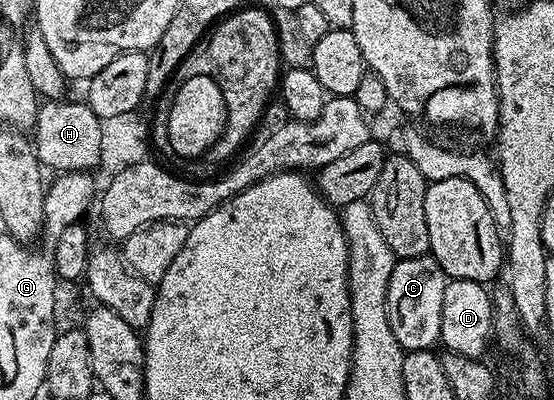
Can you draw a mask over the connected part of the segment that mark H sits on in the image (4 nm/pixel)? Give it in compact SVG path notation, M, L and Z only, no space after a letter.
M68 99L49 100L42 103L37 109L37 121L31 129L31 143L36 151L38 160L46 169L54 168L54 173L89 172L96 169L100 162L100 146L102 135L100 133L101 120L90 110L88 103L68 104Z

